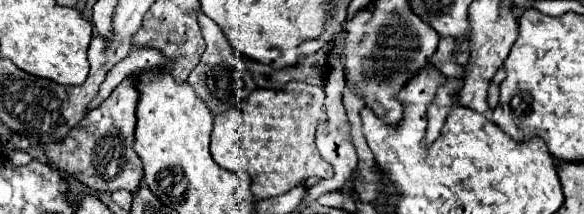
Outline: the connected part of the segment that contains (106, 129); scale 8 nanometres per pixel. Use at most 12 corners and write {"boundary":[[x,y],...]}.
{"boundary":[[131,72],[65,140],[53,170],[91,192],[139,190]]}

